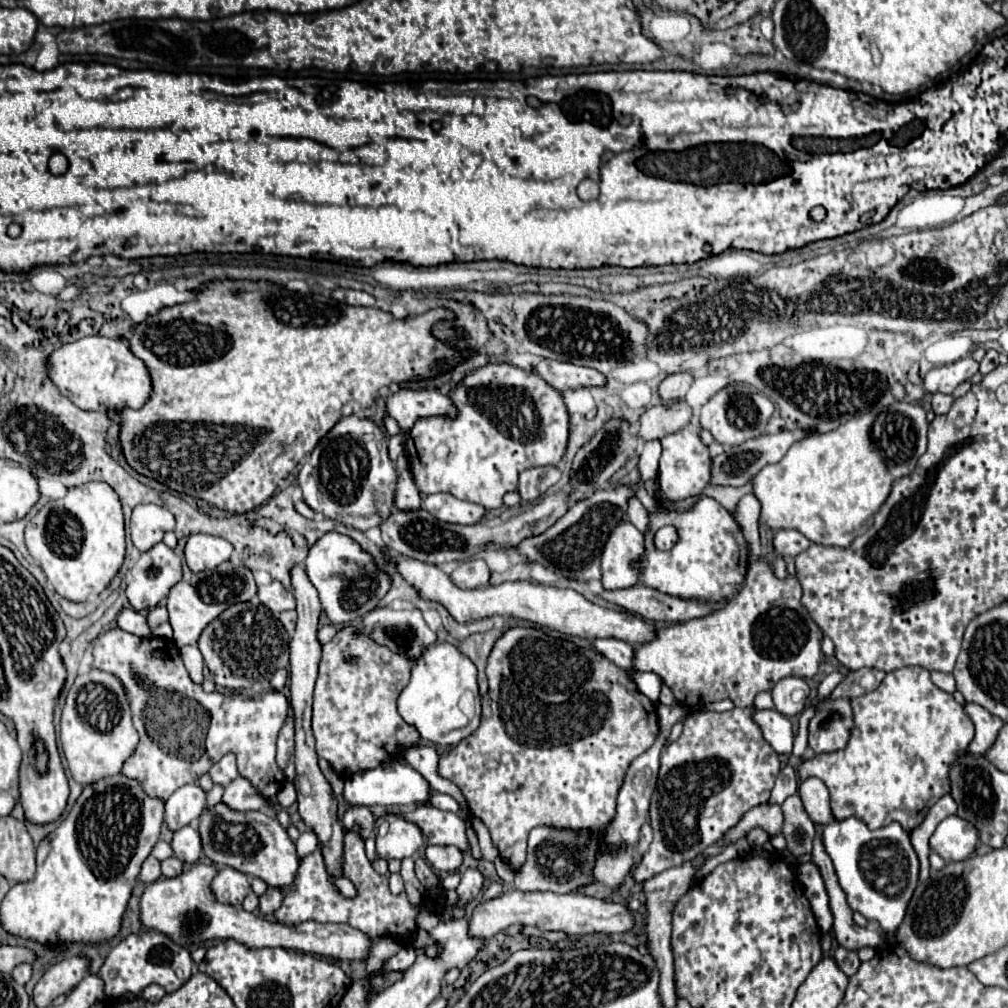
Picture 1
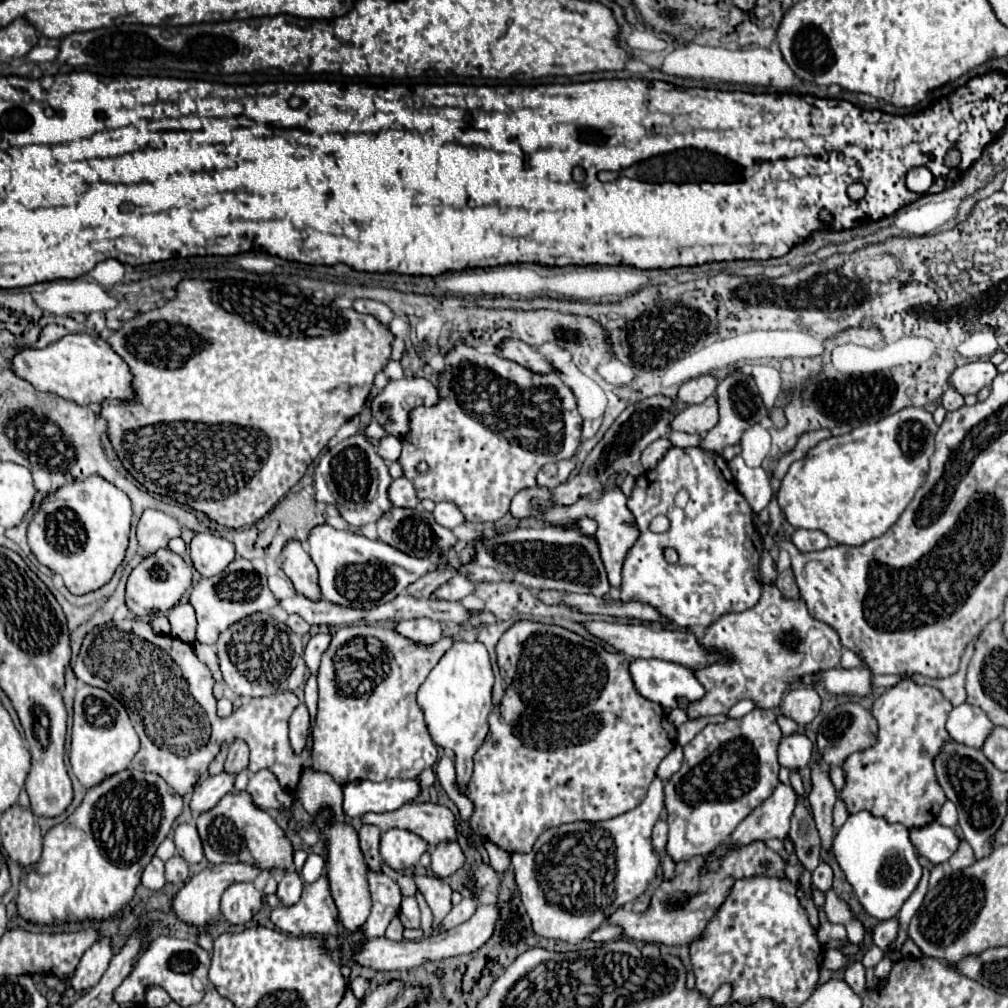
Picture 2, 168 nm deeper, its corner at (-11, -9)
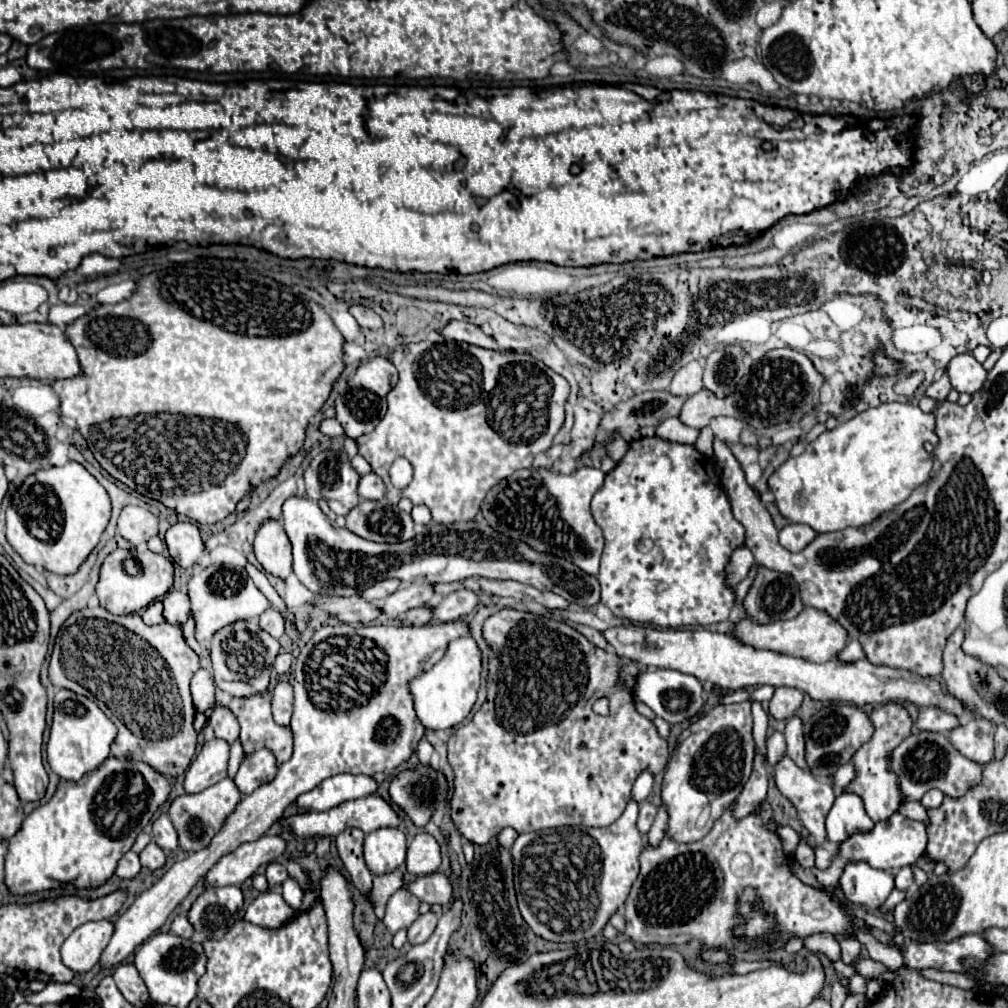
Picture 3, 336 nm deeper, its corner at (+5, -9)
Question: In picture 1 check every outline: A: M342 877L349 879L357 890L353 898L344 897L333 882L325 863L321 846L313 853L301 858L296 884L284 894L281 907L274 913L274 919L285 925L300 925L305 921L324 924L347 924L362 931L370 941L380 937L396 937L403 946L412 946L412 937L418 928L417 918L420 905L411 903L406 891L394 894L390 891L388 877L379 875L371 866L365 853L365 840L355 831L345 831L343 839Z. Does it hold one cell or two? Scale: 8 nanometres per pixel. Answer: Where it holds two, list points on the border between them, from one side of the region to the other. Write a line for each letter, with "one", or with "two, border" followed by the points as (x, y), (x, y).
A: one

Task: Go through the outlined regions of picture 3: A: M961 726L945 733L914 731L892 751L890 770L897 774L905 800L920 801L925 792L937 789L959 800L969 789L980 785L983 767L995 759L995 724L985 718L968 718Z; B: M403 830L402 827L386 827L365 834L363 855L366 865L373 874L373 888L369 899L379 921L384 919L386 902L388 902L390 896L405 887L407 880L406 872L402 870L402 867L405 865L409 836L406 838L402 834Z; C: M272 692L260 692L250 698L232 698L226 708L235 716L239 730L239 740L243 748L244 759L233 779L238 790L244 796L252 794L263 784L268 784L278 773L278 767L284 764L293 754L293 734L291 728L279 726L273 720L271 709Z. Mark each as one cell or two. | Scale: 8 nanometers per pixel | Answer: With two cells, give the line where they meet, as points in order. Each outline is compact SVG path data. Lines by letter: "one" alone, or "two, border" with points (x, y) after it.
A: two, border (946, 734), (957, 751), (983, 766)
B: two, border (401, 868), (387, 872), (373, 875)
C: two, border (245, 755), (265, 747), (273, 755), (278, 765)

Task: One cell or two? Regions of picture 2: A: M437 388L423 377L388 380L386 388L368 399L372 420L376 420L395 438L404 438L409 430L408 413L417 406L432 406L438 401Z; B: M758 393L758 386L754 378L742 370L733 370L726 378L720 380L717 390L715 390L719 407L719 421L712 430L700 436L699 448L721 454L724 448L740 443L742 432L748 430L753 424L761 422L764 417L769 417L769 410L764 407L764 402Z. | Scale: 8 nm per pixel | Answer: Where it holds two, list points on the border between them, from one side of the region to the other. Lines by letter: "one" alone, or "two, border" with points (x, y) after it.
A: one
B: one

